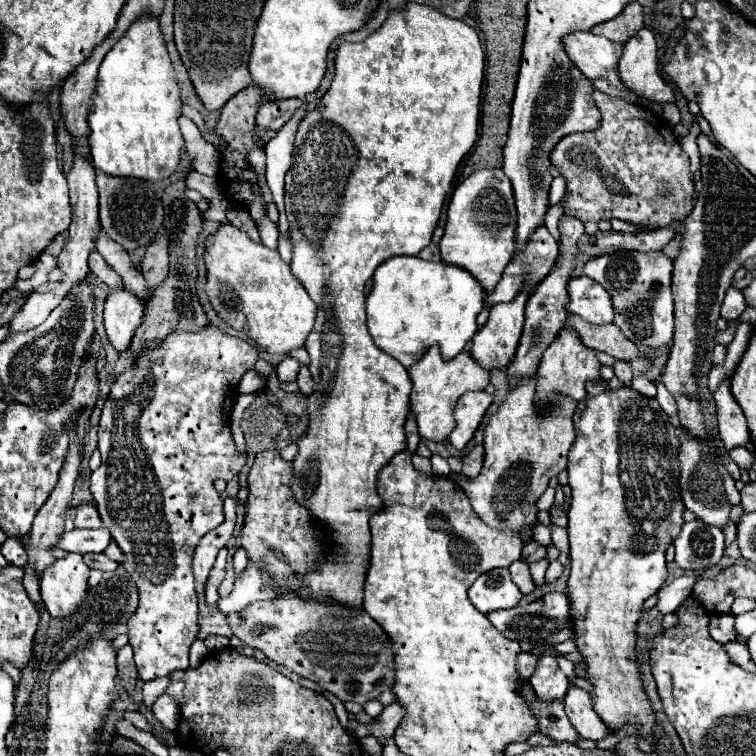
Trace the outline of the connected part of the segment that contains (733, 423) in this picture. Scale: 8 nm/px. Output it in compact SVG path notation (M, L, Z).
M728 374L714 392L714 402L718 408L718 428L726 450L732 450L734 446L746 446L750 442L746 416L730 392L730 378L732 374Z

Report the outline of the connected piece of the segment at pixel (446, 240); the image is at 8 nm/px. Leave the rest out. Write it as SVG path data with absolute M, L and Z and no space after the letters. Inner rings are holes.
M500 168L476 170L452 192L448 204L448 220L440 240L440 256L444 264L468 270L490 294L502 278L506 264L516 250L516 206L512 184Z

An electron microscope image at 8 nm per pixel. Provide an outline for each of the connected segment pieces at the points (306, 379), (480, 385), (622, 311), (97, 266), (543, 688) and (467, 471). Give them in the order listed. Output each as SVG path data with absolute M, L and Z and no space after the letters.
M300 364L298 376L296 376L296 384L300 386L302 394L306 394L306 396L310 394L310 390L312 390L312 378L310 378L310 372L308 372L308 368L304 364Z
M430 348L416 364L412 364L408 368L408 374L412 380L410 410L414 412L418 434L432 442L444 442L450 436L450 432L456 428L454 406L458 398L470 390L484 390L490 382L490 372L480 368L468 352L460 352L454 360L446 362L442 360L436 348Z
M614 252L608 256L600 256L594 260L588 260L584 266L584 274L590 276L592 280L596 280L600 286L604 286L604 290L610 294L612 298L612 306L614 306L614 324L624 332L624 336L628 340L632 340L636 346L640 348L662 348L666 344L672 342L672 334L674 334L674 300L672 300L672 292L670 292L670 278L672 278L672 260L668 260L668 256L664 252Z
M92 252L88 262L90 262L90 272L96 274L108 288L112 288L112 290L124 288L122 286L122 278L112 270L112 266L106 260L102 260L102 256L98 252Z
M542 656L536 666L536 672L530 678L530 684L536 696L540 696L546 702L554 702L564 698L570 682L566 674L558 668L556 656Z
M478 444L472 448L470 454L462 458L462 474L466 478L476 478L482 470L482 462L484 462L484 446Z

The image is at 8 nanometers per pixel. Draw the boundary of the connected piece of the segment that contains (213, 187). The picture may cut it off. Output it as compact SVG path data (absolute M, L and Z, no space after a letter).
M196 170L188 172L188 176L186 176L186 186L192 188L192 190L198 190L206 200L220 196L220 186L216 184L216 178L198 174Z

